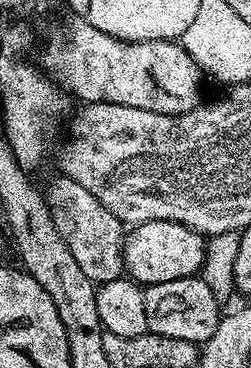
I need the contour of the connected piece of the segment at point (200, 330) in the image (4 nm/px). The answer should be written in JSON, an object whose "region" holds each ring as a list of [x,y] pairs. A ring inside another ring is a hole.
{"region":[[[199,276],[182,280],[166,280],[166,284],[144,286],[146,300],[146,324],[149,331],[174,340],[186,340],[202,344],[214,336],[222,317],[222,303],[216,294]]]}

